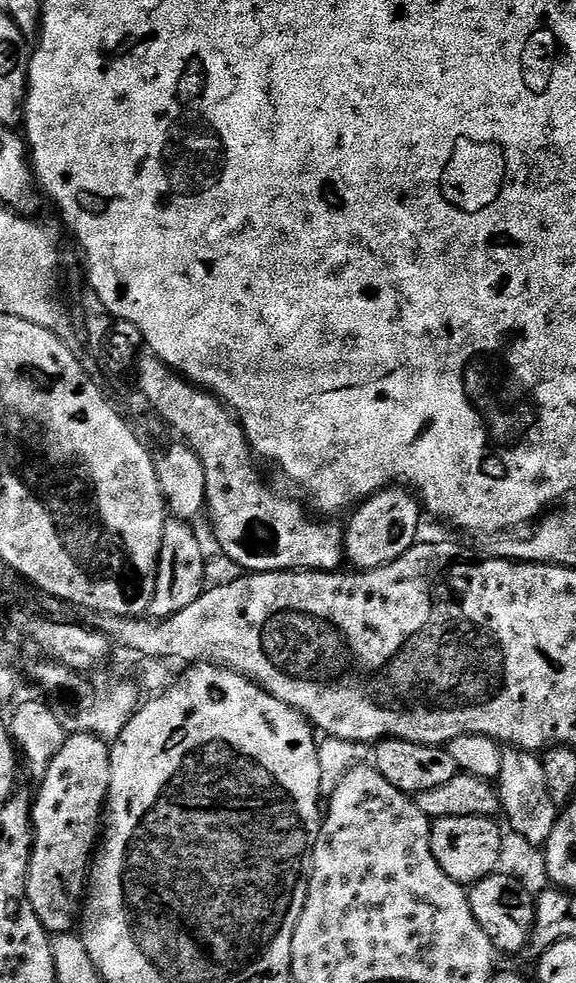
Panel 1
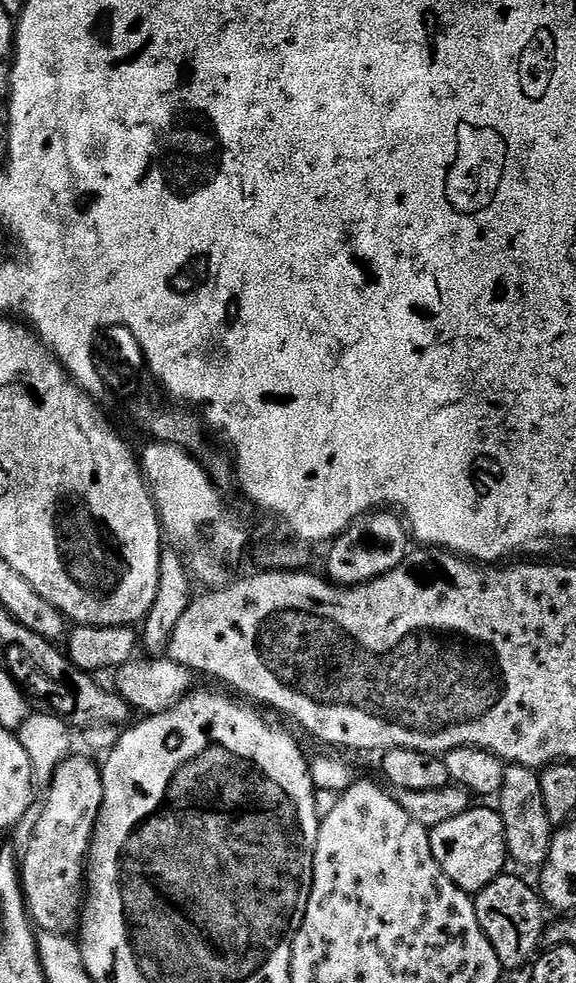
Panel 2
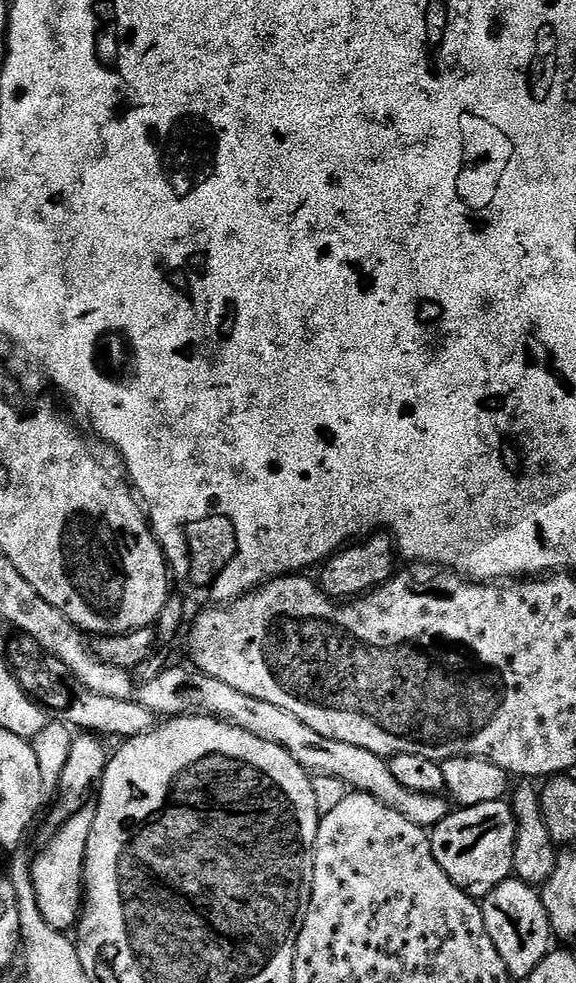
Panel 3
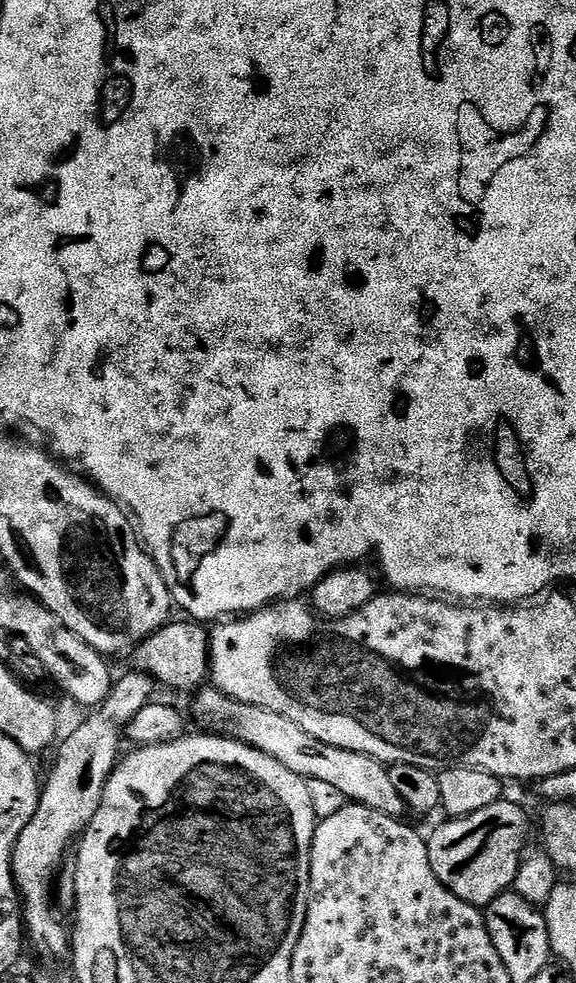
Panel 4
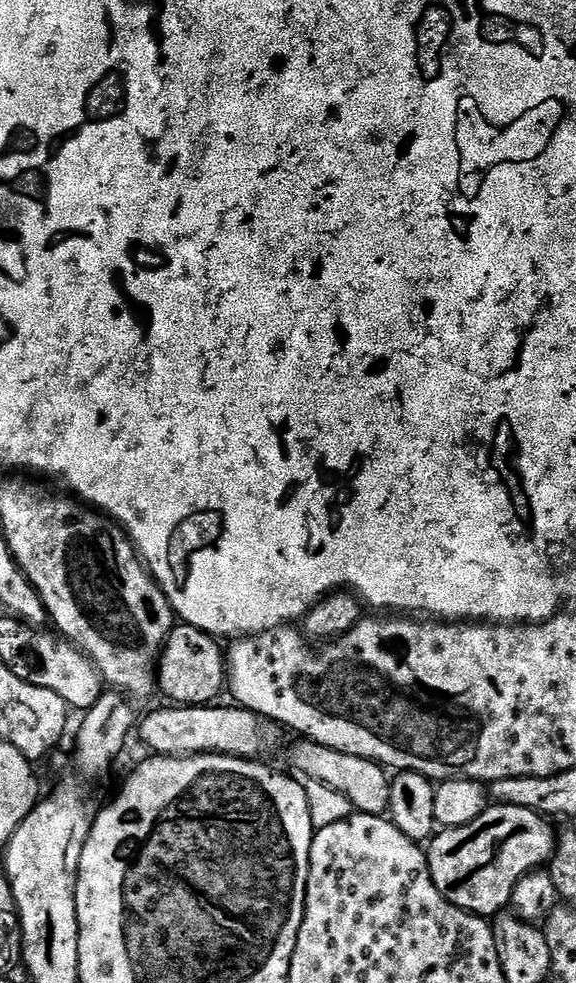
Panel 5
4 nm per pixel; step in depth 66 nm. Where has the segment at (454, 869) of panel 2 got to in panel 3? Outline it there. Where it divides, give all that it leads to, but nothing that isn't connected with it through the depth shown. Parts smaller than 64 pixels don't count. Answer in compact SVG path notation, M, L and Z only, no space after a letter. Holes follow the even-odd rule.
M507 799L482 802L482 806L457 807L438 826L431 829L432 853L450 878L468 896L483 898L494 886L513 875L514 846L516 845L516 819Z

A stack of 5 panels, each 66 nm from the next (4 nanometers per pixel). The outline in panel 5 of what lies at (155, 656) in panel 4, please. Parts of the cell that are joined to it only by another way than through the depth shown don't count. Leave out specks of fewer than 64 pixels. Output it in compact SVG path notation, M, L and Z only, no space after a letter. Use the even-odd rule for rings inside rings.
M177 623L168 635L163 649L158 657L158 688L161 693L165 692L169 696L169 701L180 706L208 706L220 696L220 691L225 691L228 682L228 666L226 663L226 652L221 641L208 632L198 630L198 626Z

